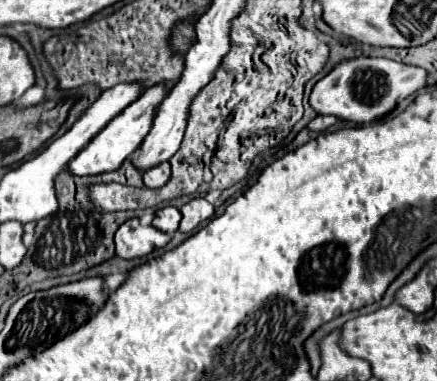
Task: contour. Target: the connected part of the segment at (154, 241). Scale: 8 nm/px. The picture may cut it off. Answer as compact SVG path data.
M139 219L125 221L115 233L117 257L121 259L137 259L145 257L155 249L165 247L171 241L169 233L161 233L159 229L147 225L143 227Z

